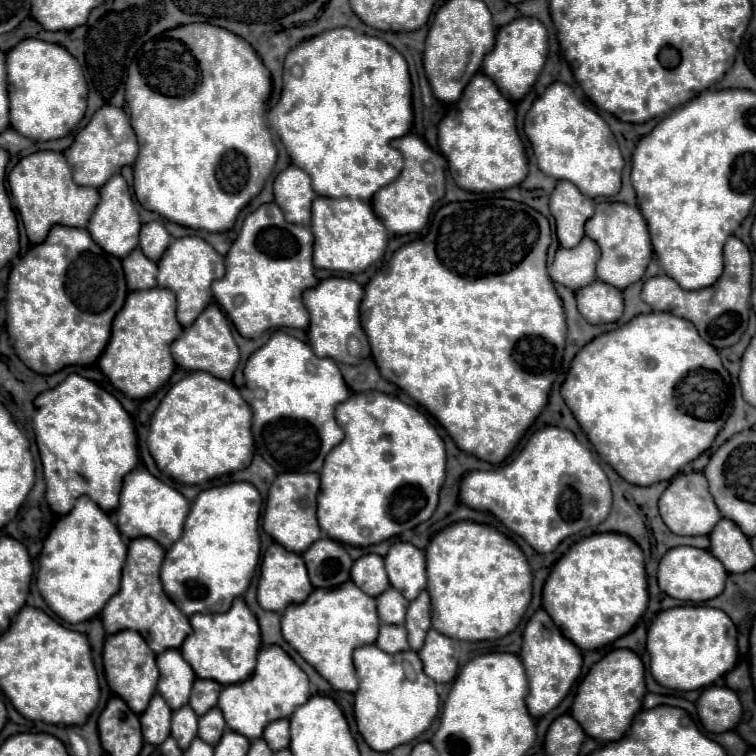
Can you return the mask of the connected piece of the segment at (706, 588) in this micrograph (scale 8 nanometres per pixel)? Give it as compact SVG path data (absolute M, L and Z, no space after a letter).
M693 546L671 548L661 558L659 570L657 570L659 588L665 594L669 594L671 598L685 600L685 602L707 602L707 600L719 596L725 588L725 578L727 578L727 570L723 568L723 564L719 560L715 560L715 556L711 556L709 550L701 550L701 548L693 548Z

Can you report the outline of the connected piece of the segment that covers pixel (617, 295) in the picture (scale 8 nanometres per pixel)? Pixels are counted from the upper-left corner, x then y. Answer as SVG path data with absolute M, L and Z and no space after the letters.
M595 280L575 292L583 318L591 324L615 322L623 314L623 292L607 282Z

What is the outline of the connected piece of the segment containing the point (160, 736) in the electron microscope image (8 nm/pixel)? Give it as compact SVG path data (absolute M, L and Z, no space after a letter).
M155 694L145 708L145 712L139 714L141 726L143 726L143 738L149 744L161 744L169 736L171 726L171 708L163 700L163 696Z

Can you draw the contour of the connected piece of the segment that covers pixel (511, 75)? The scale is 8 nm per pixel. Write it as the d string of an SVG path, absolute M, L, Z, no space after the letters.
M517 18L497 30L495 46L483 58L483 74L495 80L497 88L511 102L519 102L537 80L547 58L547 30L537 18Z

